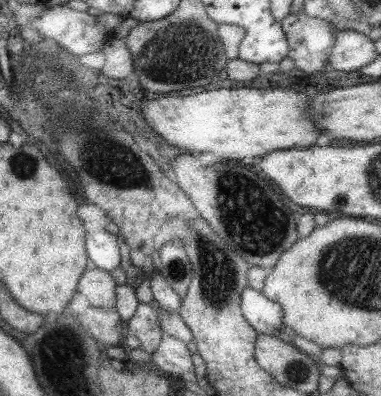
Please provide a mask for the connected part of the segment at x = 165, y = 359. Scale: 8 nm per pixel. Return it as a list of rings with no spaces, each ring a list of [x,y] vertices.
[[[162,332],[162,341],[152,354],[150,364],[159,366],[159,370],[174,378],[194,370],[193,354],[187,349],[187,343],[166,332]]]

